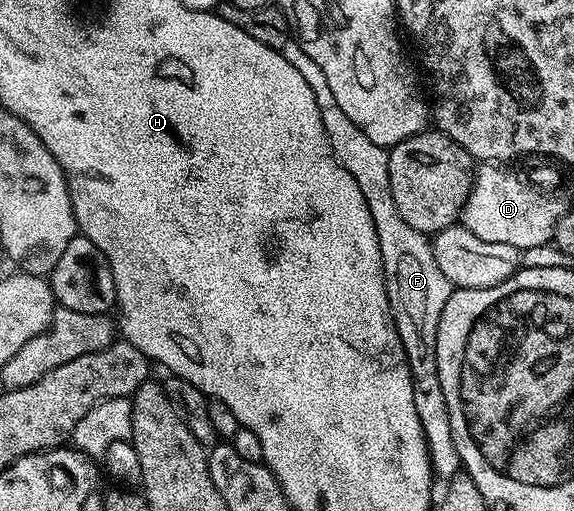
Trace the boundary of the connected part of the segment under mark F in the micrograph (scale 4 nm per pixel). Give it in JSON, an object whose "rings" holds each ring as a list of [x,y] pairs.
{"rings":[[[291,41],[283,45],[280,54],[285,57],[288,65],[292,65],[292,69],[296,73],[300,73],[300,77],[304,81],[308,81],[310,94],[316,97],[318,117],[324,121],[326,142],[334,150],[337,166],[341,167],[343,172],[350,176],[353,183],[358,186],[358,191],[364,193],[367,212],[374,222],[376,245],[382,251],[384,293],[390,302],[392,326],[397,329],[398,341],[404,345],[406,350],[408,374],[414,378],[412,381],[414,415],[420,417],[422,438],[430,454],[430,465],[433,474],[437,478],[439,475],[442,481],[449,481],[450,478],[459,472],[462,462],[456,453],[456,441],[452,441],[452,421],[448,421],[448,405],[444,401],[444,389],[440,389],[440,373],[436,365],[436,349],[434,346],[436,345],[438,318],[448,301],[452,285],[448,281],[448,277],[444,277],[444,273],[440,273],[440,265],[436,265],[433,242],[423,232],[412,229],[412,225],[408,225],[408,221],[404,221],[404,217],[400,217],[400,213],[392,201],[392,189],[390,188],[390,178],[388,177],[389,150],[376,145],[376,141],[371,141],[367,135],[360,133],[360,129],[356,129],[356,125],[352,125],[352,121],[348,121],[348,117],[344,117],[344,112],[341,111],[340,105],[336,105],[336,97],[332,97],[332,89],[328,89],[328,81],[324,81],[324,72],[320,70],[320,65],[316,65],[316,61],[312,61],[312,57],[308,57],[308,53],[304,53],[304,49],[297,41]]]}

